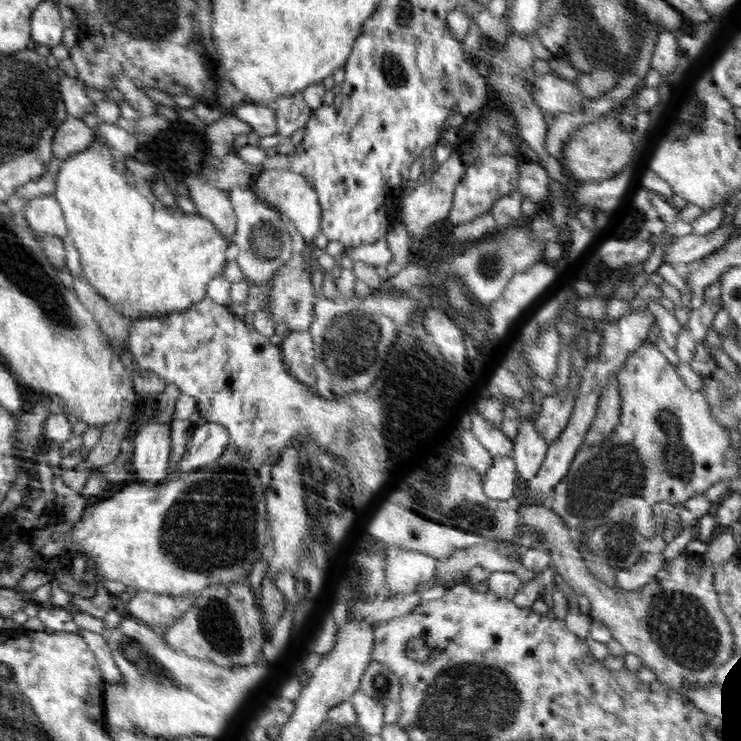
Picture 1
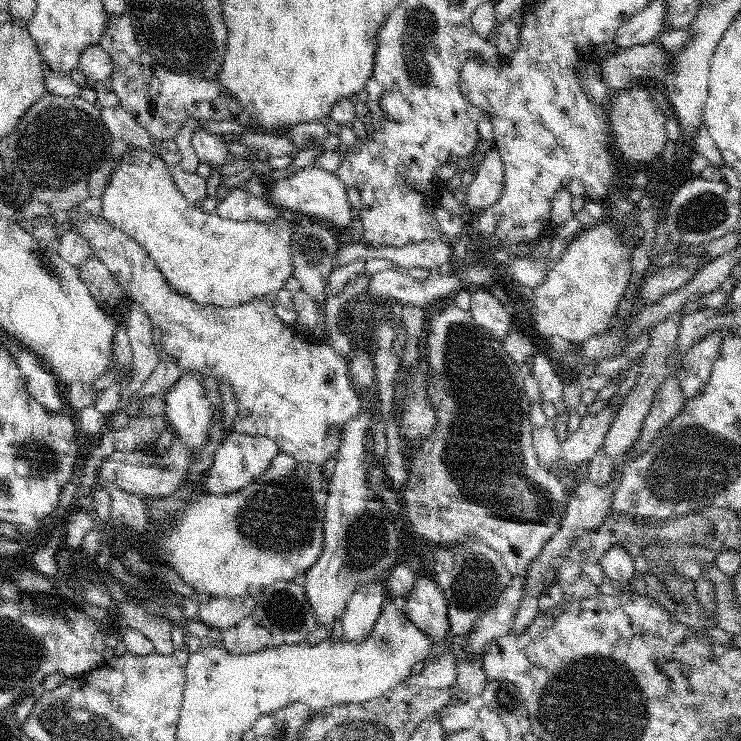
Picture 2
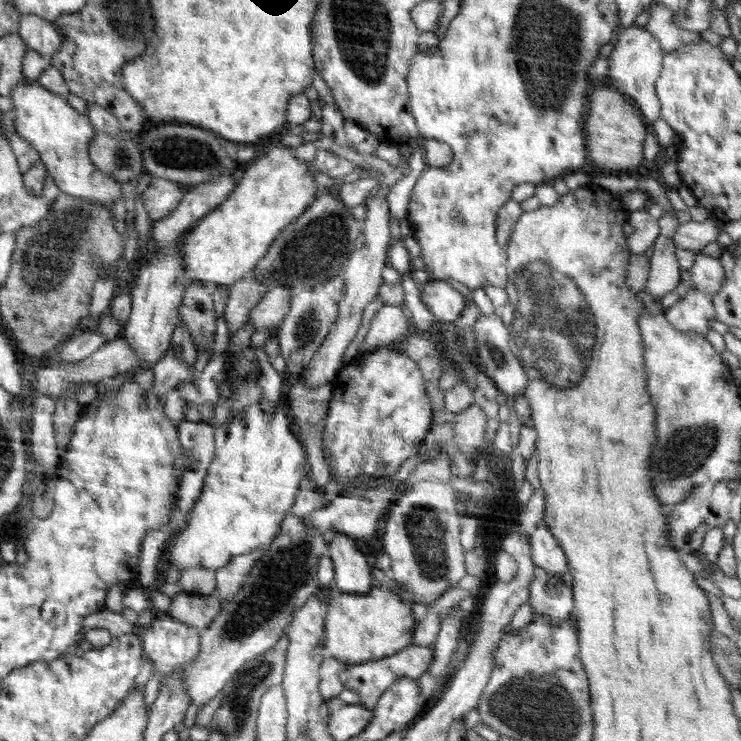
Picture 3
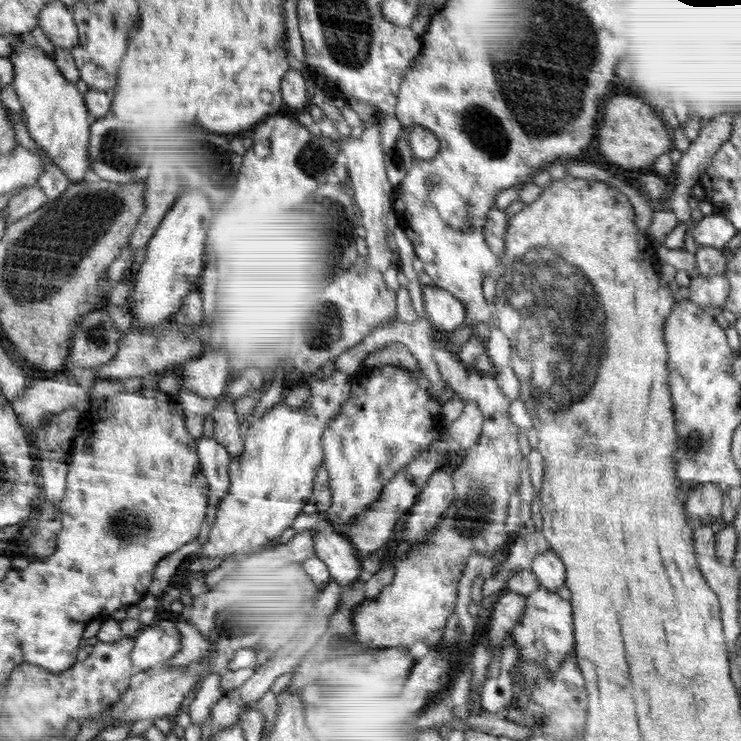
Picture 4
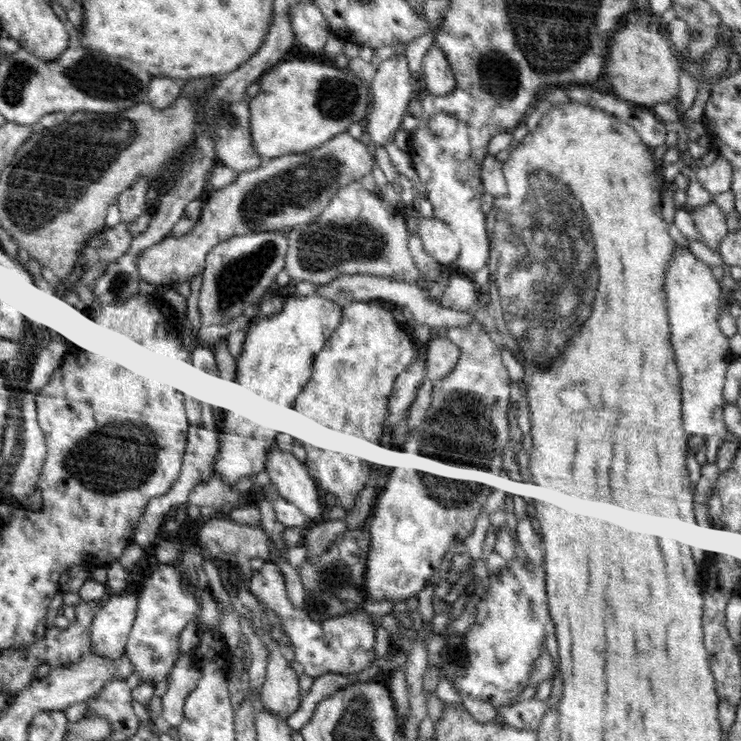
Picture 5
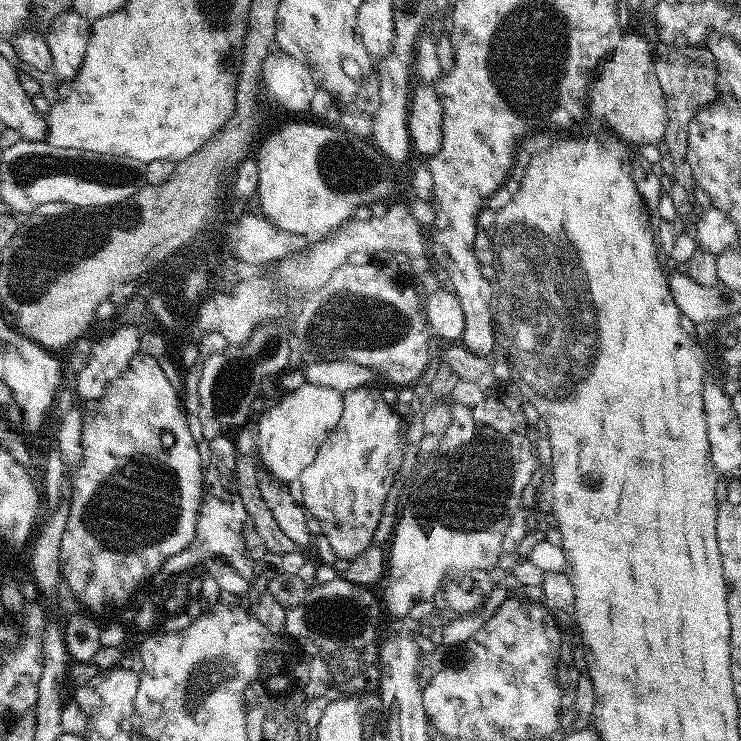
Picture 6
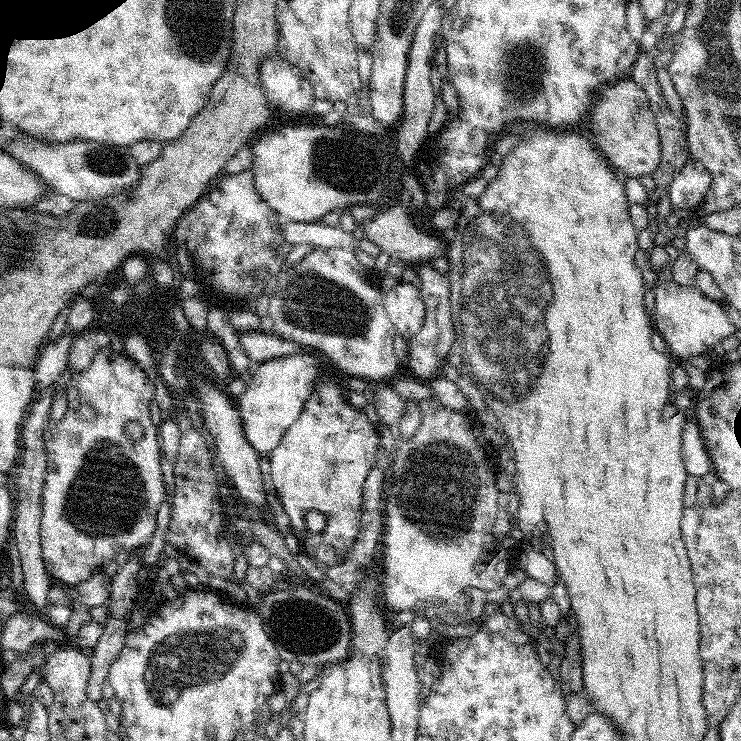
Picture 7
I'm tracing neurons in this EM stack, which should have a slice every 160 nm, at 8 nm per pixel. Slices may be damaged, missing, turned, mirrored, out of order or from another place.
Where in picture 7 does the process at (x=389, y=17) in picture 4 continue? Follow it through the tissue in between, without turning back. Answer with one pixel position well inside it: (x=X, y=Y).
(x=363, y=16)

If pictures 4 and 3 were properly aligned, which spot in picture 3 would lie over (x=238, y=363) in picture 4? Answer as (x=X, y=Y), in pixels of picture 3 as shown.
(x=230, y=354)

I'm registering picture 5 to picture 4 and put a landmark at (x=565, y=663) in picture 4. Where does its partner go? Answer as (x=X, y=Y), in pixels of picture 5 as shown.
(x=539, y=625)

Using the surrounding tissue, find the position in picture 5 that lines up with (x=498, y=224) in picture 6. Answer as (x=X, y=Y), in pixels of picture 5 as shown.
(x=497, y=154)

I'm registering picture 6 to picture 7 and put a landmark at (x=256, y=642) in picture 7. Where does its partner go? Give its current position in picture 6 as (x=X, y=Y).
(x=283, y=641)

